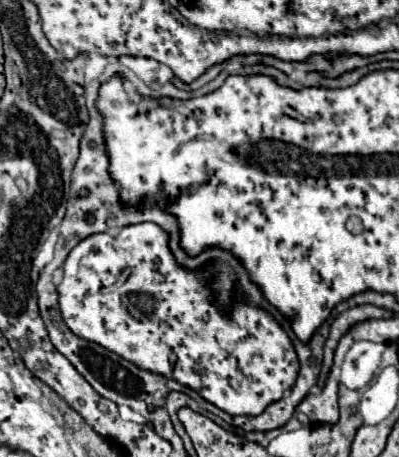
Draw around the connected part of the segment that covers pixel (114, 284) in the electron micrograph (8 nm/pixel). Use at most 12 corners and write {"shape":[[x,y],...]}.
{"shape":[[153,222],[81,240],[75,336],[257,416],[293,388],[265,310],[211,304]]}

